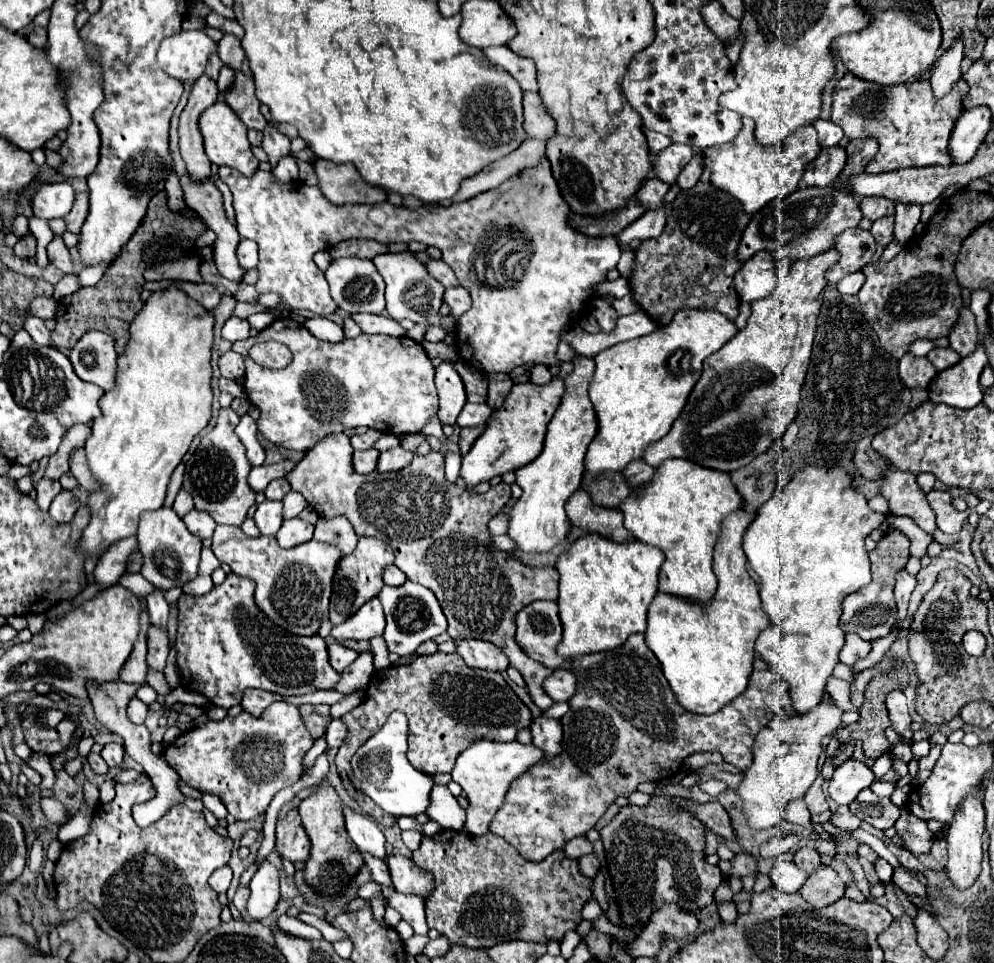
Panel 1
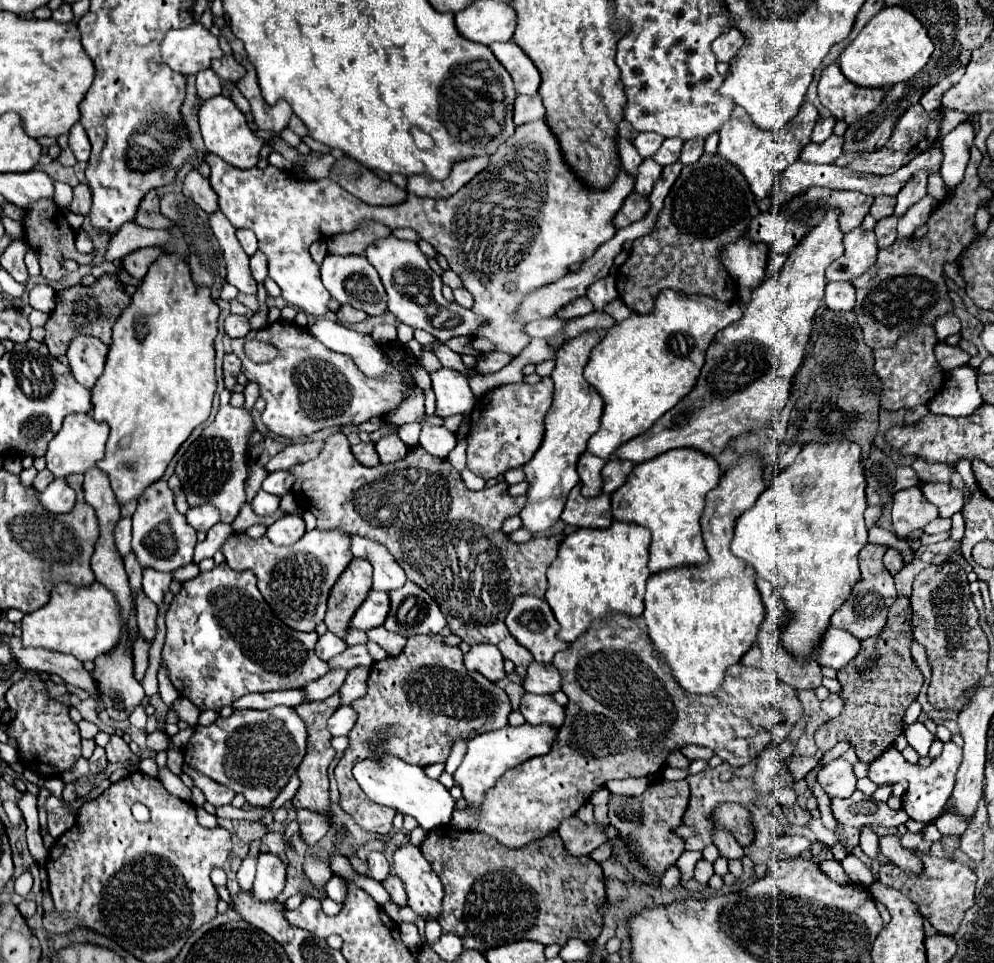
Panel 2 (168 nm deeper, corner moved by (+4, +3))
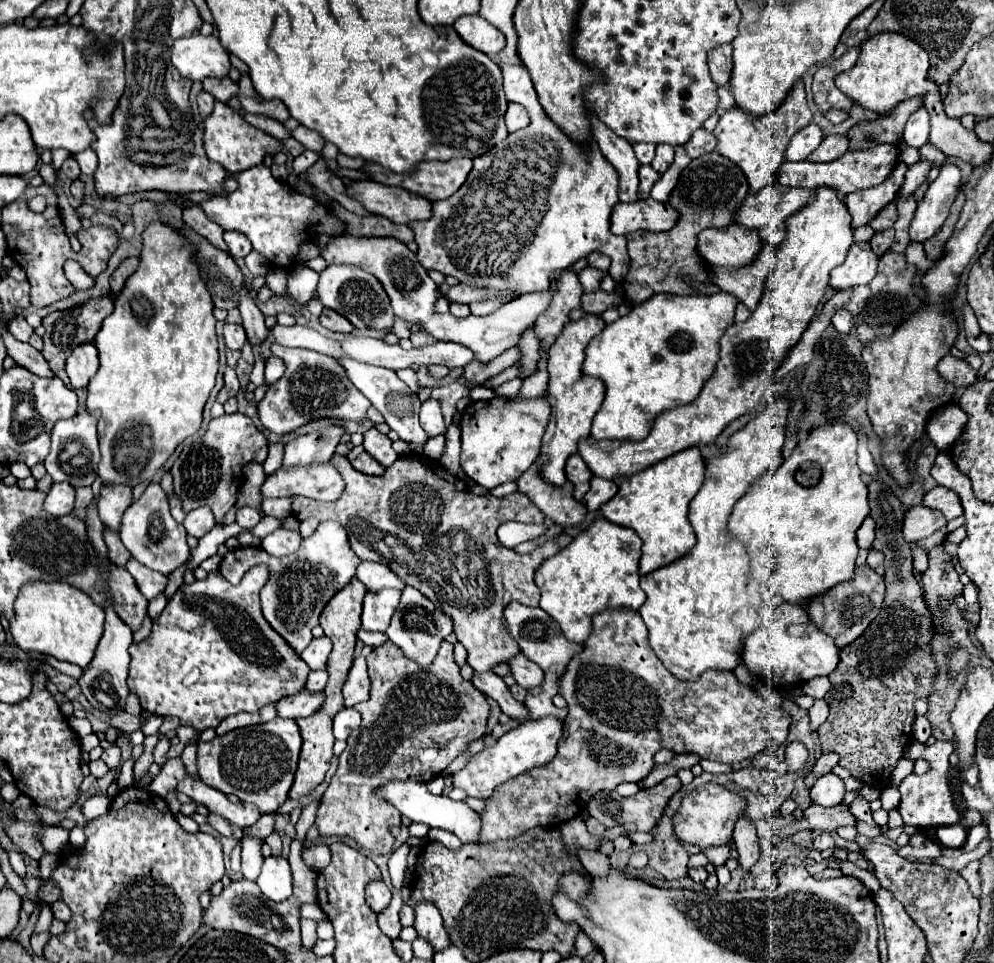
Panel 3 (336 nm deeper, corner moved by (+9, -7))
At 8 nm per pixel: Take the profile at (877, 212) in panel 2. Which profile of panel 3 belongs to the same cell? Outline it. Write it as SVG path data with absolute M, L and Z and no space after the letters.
M889 204L875 216L875 220L871 220L871 228L875 232L887 230L887 228L891 228L895 224L895 220L897 220L897 208L895 208L895 204Z

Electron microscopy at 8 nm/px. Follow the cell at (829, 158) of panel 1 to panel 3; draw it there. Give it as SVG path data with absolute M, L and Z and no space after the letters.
M831 134L827 138L823 138L823 142L817 146L817 150L809 156L811 162L831 162L837 160L839 156L843 156L849 148L849 140L847 136L839 136L839 134Z

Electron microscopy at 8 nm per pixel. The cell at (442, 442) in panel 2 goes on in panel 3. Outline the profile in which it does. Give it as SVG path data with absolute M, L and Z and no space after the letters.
M341 358L339 362L347 370L349 380L357 386L357 390L361 394L365 394L371 400L371 404L383 414L383 418L389 424L389 428L395 430L401 440L415 442L415 444L427 442L427 436L425 436L425 432L423 432L423 428L419 424L419 406L421 406L421 402L417 398L417 392L413 392L403 380L399 380L393 370L361 364L361 362L351 360L351 358Z

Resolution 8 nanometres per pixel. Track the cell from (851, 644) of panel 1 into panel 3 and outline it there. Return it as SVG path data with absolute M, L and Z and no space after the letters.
M785 602L775 610L771 622L759 626L747 636L741 662L751 672L759 668L775 678L785 680L787 684L801 684L815 676L829 676L837 668L839 648L827 634L819 632L817 626L811 624L807 612L799 604Z

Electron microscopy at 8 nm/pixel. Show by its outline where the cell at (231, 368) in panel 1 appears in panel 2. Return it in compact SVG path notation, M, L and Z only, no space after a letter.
M232 352L224 354L224 366L222 368L224 368L224 384L230 390L236 384L236 376L240 372L240 360L238 360L238 356L234 356Z

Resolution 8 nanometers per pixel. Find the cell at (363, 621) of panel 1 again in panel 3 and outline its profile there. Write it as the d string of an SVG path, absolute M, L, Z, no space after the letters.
M377 590L367 592L363 598L363 622L361 628L365 630L379 630L385 632L393 612L397 610L401 592L399 590Z

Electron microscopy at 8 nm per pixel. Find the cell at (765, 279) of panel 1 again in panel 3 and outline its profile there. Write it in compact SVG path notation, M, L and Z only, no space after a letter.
M739 224L699 232L699 254L713 266L745 266L753 262L761 248L759 232Z

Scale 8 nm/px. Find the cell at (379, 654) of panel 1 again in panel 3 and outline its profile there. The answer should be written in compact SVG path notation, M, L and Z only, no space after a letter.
M359 630L359 632L357 632L357 636L359 636L359 640L363 640L363 642L365 642L365 644L369 644L369 646L375 646L375 648L387 642L387 634L381 634L381 632L367 632L367 630Z

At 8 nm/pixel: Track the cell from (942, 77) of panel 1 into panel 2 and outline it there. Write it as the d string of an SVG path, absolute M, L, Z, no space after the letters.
M942 80L938 82L936 86L932 86L922 98L920 98L920 104L924 106L924 110L938 110L942 106L942 94L952 86L950 80Z

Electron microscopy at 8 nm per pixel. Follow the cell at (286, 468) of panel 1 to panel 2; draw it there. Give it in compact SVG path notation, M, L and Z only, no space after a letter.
M298 442L298 444L290 444L290 446L286 446L280 454L276 454L266 464L266 470L268 472L288 470L294 464L300 464L300 462L306 462L306 460L312 460L314 456L318 456L320 448L322 448L322 442L304 442L304 444Z

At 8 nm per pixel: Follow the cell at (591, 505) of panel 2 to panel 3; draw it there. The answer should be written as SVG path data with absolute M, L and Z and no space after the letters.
M539 454L537 462L533 462L525 474L521 474L521 478L517 480L519 492L527 494L529 500L555 524L577 526L579 522L583 522L587 510L581 502L573 498L571 482L565 482L563 486L553 486L545 478L541 478L541 466L545 462L547 458Z

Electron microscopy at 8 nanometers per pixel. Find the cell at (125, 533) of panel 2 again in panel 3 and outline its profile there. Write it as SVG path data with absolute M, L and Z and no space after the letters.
M101 486L99 494L99 518L107 528L119 530L123 510L131 504L131 490L129 486Z

